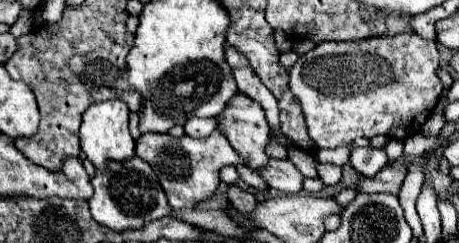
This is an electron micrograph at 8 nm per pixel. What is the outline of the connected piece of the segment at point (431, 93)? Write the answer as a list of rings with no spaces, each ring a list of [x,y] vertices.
[[[401,33],[395,37],[371,37],[365,41],[325,41],[313,51],[301,55],[289,69],[289,89],[303,109],[303,117],[309,127],[309,137],[319,149],[333,149],[349,145],[357,137],[391,135],[405,139],[419,133],[429,113],[437,107],[443,83],[437,75],[439,51],[437,43],[423,39],[417,33]]]

